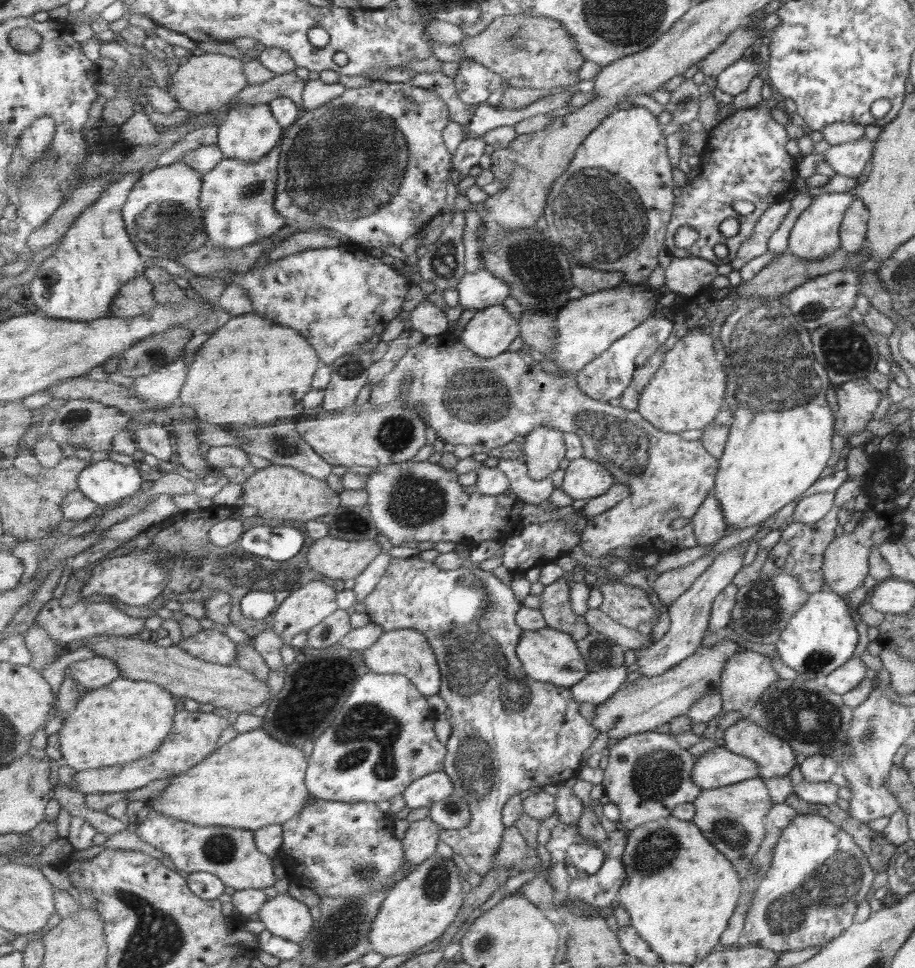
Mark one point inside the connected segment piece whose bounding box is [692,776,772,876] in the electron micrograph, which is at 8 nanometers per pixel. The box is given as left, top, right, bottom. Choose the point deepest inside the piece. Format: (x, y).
(732, 817)

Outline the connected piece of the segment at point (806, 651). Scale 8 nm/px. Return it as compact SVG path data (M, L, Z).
M824 587L819 592L808 594L807 598L779 633L774 645L785 666L792 668L797 676L813 681L817 676L827 676L852 657L857 631L842 595L838 596Z

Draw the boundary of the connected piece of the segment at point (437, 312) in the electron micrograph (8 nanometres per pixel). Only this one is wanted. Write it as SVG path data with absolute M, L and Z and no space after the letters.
M423 301L409 314L412 328L421 332L424 339L449 334L447 330L449 328L447 314L443 309L437 308L435 304Z

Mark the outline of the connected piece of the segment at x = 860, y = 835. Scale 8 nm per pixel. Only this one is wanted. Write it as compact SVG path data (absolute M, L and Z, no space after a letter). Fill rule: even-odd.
M794 793L784 801L796 814L817 814L838 826L851 836L853 842L861 849L873 873L885 871L888 859L895 854L895 845L887 841L882 832L869 829L866 823L859 823L848 811L841 810L836 804L825 807L823 804L809 804L799 799Z

